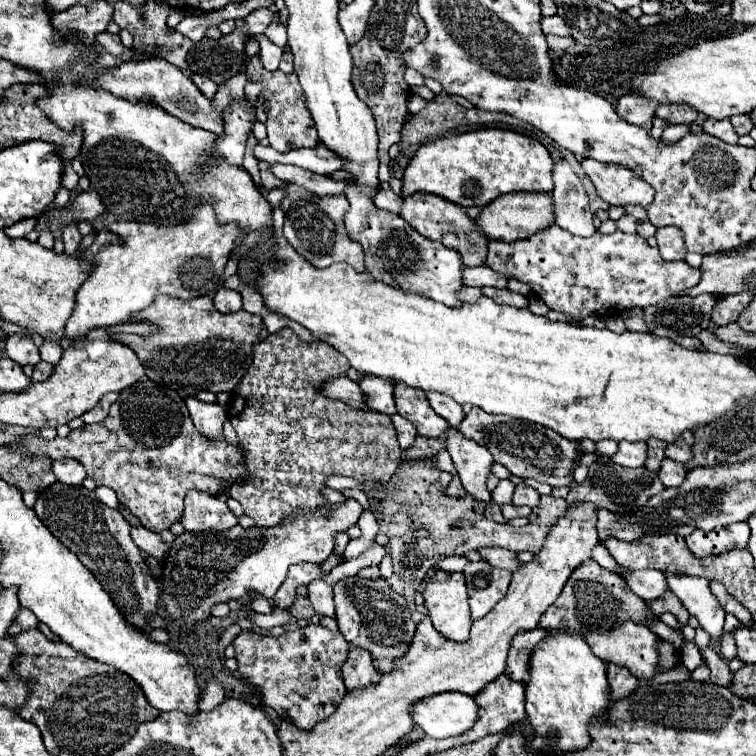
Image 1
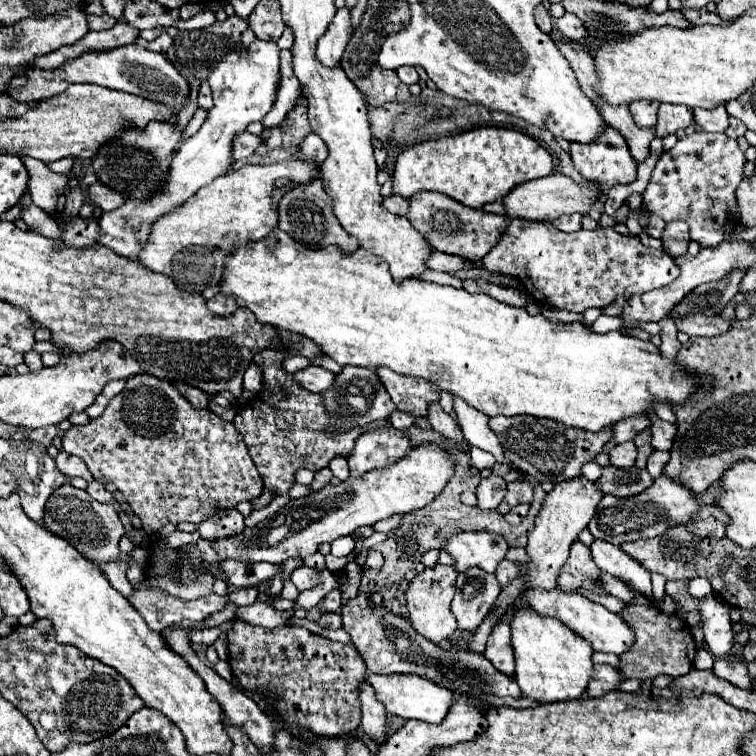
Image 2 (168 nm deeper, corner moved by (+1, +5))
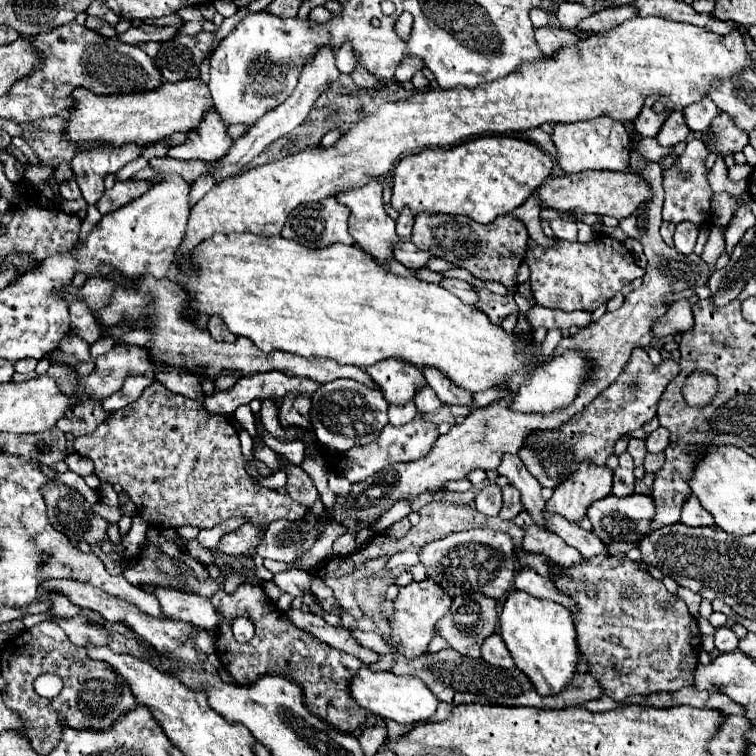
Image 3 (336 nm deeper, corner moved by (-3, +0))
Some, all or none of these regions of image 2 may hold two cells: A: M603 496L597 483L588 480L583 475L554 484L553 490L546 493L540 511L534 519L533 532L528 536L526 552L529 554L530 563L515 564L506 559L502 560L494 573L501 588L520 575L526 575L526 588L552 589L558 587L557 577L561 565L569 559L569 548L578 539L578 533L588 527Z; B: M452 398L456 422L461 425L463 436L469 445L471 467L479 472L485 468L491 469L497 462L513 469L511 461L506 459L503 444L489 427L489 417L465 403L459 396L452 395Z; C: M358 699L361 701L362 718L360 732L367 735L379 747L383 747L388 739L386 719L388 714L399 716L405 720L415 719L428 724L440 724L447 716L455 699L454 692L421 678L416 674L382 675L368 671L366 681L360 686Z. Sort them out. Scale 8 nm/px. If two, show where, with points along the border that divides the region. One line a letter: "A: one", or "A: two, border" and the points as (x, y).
A: one
B: two, border (469, 446), (475, 445), (488, 451), (497, 461)
C: two, border (366, 680), (372, 687), (375, 698), (388, 713)

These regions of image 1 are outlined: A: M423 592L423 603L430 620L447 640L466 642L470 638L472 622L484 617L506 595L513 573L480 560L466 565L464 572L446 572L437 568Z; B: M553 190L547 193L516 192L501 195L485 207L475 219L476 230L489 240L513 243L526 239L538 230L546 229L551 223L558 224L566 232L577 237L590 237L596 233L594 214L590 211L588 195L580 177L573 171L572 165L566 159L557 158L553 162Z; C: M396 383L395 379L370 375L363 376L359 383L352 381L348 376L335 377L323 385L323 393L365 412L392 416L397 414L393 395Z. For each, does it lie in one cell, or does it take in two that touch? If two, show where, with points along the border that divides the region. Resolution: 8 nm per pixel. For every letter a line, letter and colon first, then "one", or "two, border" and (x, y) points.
A: two, border (464, 572), (463, 575), (469, 596), (470, 616), (473, 619)
B: two, border (551, 194), (553, 208), (555, 221)
C: two, border (359, 383), (358, 387), (362, 392), (365, 402), (373, 411)

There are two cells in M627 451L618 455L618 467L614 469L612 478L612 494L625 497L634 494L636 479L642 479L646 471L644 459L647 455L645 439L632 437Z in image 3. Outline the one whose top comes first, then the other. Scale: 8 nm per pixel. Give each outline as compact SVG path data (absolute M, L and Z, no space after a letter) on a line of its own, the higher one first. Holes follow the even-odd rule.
M632 437L628 442L627 451L634 459L634 474L636 479L642 479L646 471L644 468L644 459L647 455L647 446L645 439Z
M625 451L618 455L618 467L614 469L612 478L612 494L617 497L634 494L635 480L634 459Z

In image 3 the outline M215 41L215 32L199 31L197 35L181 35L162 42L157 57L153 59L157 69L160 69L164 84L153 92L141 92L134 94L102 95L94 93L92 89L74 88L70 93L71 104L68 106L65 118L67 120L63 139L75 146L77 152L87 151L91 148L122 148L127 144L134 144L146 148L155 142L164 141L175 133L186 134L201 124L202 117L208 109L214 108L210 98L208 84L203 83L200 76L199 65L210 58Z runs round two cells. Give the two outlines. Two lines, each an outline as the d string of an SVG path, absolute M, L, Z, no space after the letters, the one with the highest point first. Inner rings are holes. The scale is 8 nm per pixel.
M202 30L197 35L181 35L162 42L153 62L160 69L164 82L199 78L199 65L211 57L213 41L215 32Z
M200 78L164 82L153 92L134 94L102 95L86 87L77 87L70 93L70 98L71 104L65 115L67 125L62 135L67 143L75 146L77 152L100 147L122 148L127 144L146 148L175 133L192 131L201 124L208 109L214 108L208 84Z

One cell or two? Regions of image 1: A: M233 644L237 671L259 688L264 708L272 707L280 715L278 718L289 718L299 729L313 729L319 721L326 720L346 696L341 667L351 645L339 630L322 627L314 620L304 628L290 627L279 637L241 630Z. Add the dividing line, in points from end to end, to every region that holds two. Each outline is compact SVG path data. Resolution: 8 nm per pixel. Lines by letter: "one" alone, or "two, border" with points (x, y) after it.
A: one

